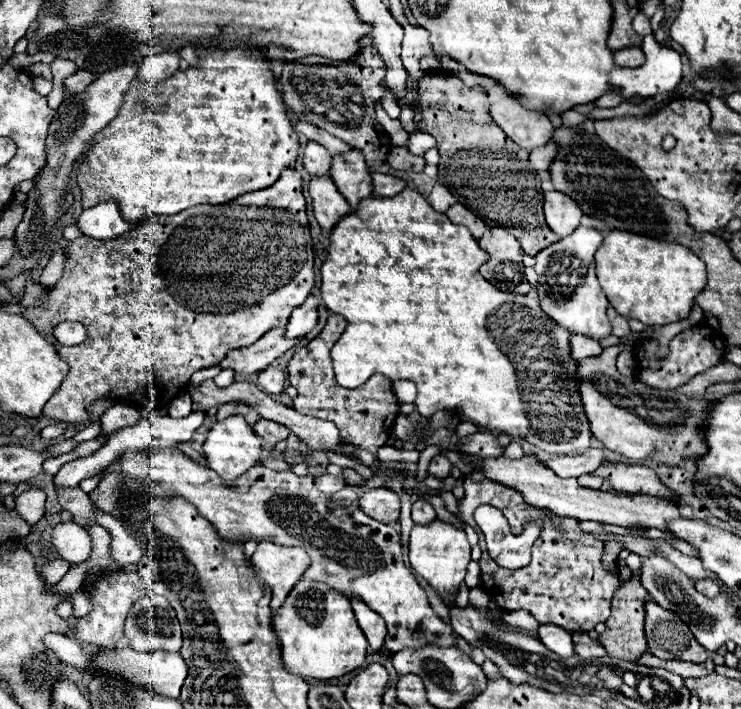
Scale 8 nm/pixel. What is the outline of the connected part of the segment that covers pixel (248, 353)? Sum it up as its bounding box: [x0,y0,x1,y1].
[220,328,298,380]

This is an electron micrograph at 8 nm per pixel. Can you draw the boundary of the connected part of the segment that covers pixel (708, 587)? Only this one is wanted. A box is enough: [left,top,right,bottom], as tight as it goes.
[696,578,720,598]

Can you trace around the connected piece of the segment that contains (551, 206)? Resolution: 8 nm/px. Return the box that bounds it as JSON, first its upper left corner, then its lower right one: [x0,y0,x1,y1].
[544,190,582,238]

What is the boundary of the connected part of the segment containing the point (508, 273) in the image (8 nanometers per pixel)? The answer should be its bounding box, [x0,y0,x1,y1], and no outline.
[480,226,530,294]

